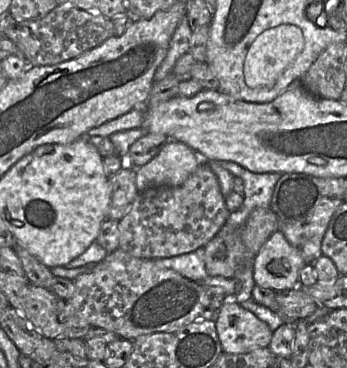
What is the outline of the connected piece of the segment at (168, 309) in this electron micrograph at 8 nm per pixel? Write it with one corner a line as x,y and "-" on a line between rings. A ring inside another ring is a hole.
118,248
97,263
90,271
74,279
75,293
63,301
63,309
59,313
59,321
71,318
85,320
93,328
103,328
119,336
120,339
133,341
139,336
174,331
177,328
198,320
212,319
215,321
217,311
211,307
211,297
202,286
174,270
159,267
153,259
142,259
130,255

